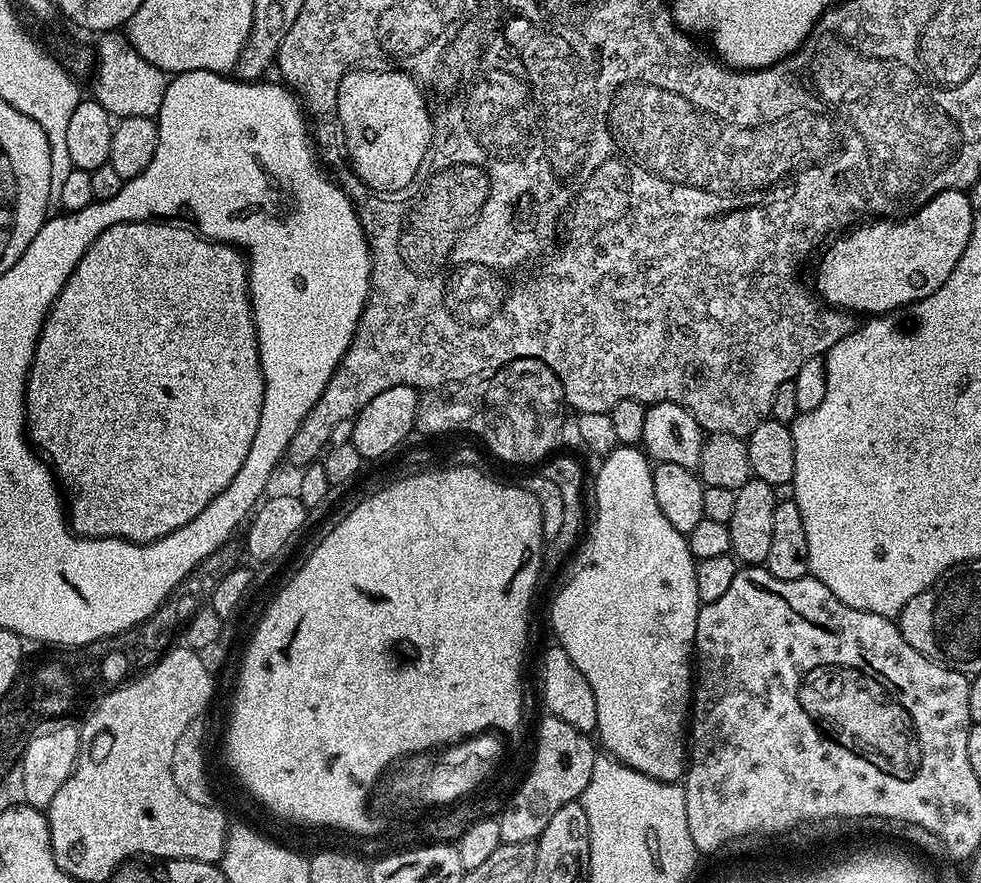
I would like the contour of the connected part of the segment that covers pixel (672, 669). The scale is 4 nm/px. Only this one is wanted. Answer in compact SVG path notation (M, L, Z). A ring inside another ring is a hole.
M617 446L599 462L600 469L596 472L596 525L592 528L592 541L588 544L588 565L578 569L553 598L552 632L556 635L555 643L566 650L566 654L570 654L570 662L582 670L582 678L586 678L586 682L590 682L590 690L594 690L594 702L598 706L595 735L598 740L600 736L602 748L604 743L603 751L650 778L676 782L686 772L686 721L690 716L690 701L694 695L694 645L696 623L702 607L698 598L696 564L685 533L674 530L674 526L666 522L666 514L658 510L658 502L654 499L653 465L649 457L639 447Z

